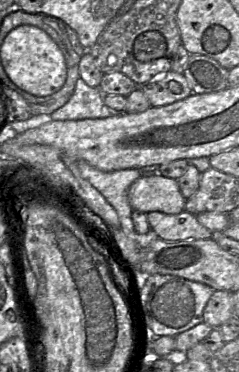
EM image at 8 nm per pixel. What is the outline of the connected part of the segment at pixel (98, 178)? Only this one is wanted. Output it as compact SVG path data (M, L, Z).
M77 161L82 178L95 187L115 209L127 235L135 235L132 207L128 201L128 189L142 171L136 168L101 171L85 161Z

